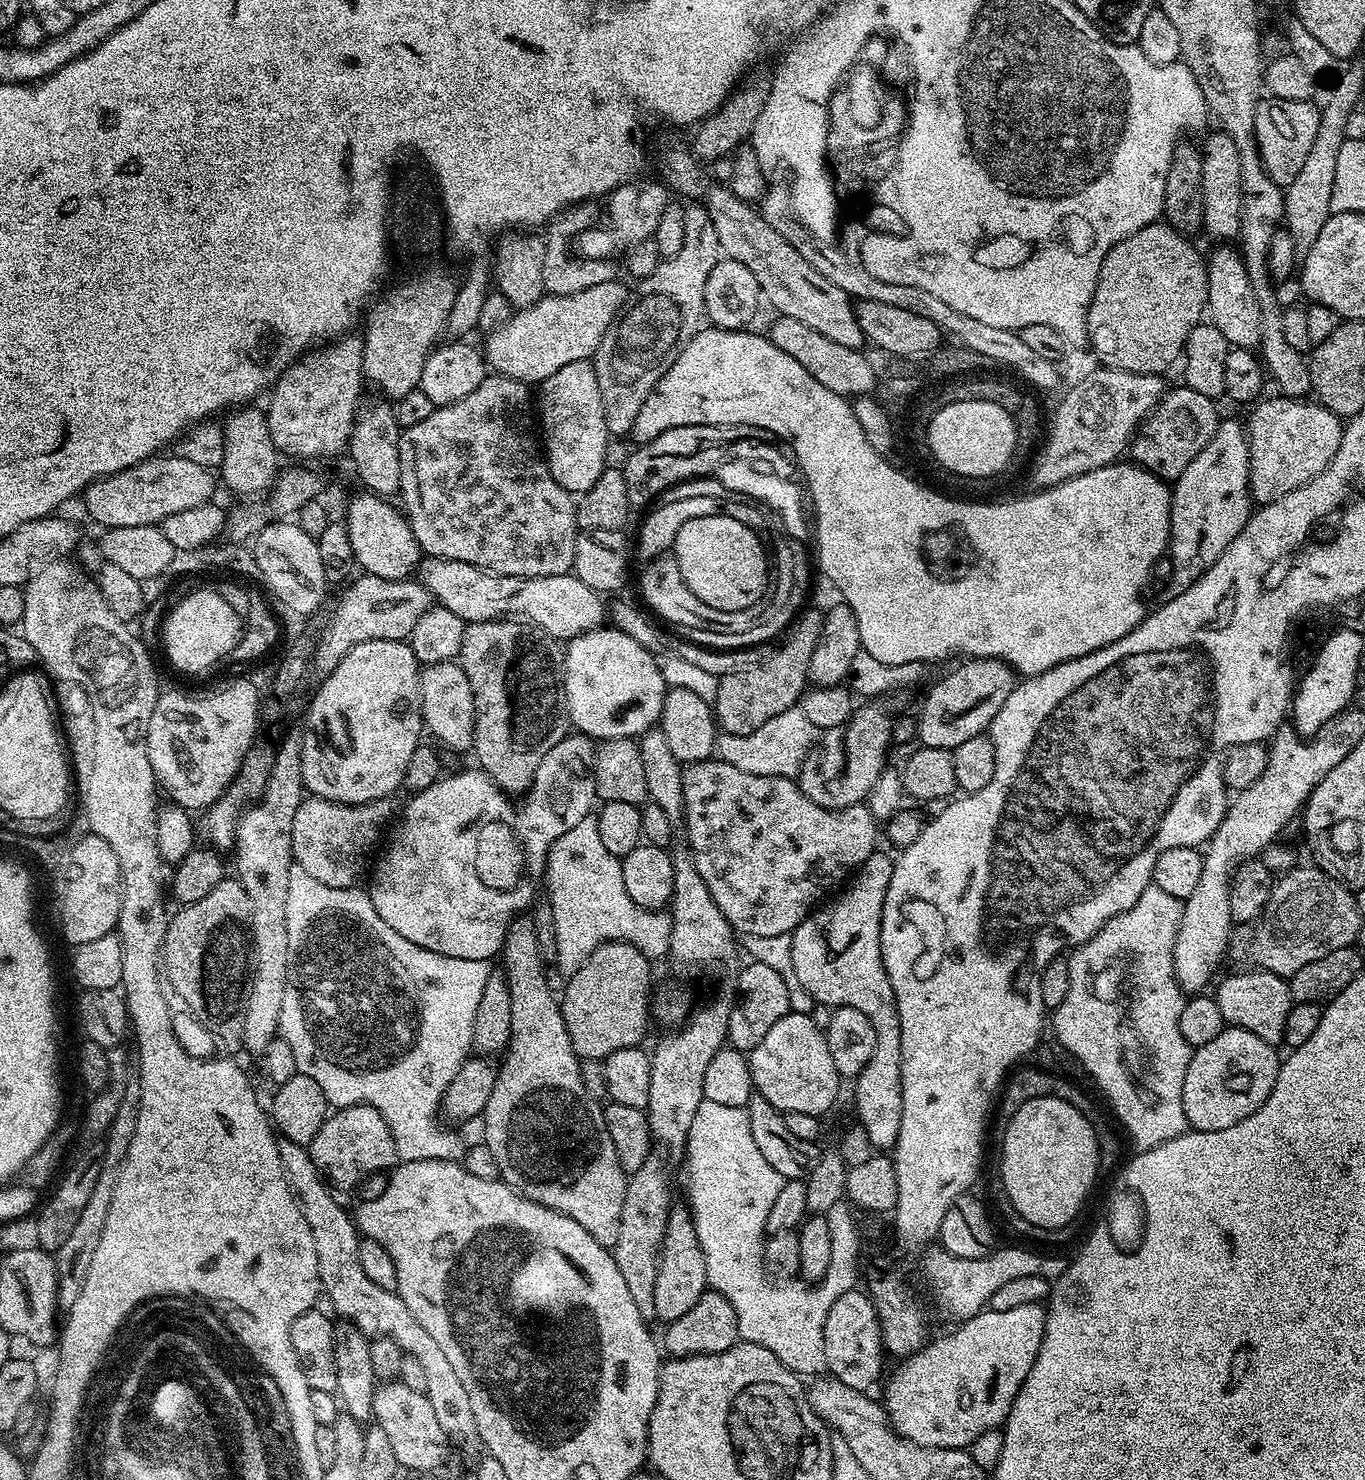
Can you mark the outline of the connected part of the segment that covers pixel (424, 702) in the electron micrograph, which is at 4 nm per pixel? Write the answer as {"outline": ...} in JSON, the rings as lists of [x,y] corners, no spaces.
{"outline":[[[447,660],[437,664],[425,664],[420,669],[420,717],[424,720],[424,728],[433,736],[433,741],[438,740],[456,752],[469,751],[474,742],[474,690],[470,690],[470,678],[466,678],[466,670],[456,660]]]}

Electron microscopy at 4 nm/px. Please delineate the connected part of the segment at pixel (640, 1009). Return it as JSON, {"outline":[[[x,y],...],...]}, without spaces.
{"outline":[[[606,942],[599,944],[590,954],[590,958],[578,970],[578,974],[567,977],[564,996],[559,997],[562,1018],[566,1022],[566,1030],[570,1034],[570,1042],[574,1046],[581,1061],[604,1061],[614,1050],[626,1050],[637,1047],[640,1039],[648,1032],[648,1016],[650,1020],[650,1001],[654,996],[652,988],[653,961],[647,960],[634,946],[626,942]]]}

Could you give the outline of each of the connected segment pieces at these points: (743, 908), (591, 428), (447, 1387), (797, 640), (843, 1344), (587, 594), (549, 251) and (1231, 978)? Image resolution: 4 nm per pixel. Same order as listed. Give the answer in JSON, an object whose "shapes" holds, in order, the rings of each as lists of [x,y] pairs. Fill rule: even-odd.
{"shapes":[[[[719,758],[685,764],[683,769],[682,828],[688,831],[686,847],[692,854],[702,882],[706,882],[706,890],[710,890],[714,902],[718,902],[718,910],[722,910],[726,922],[730,922],[732,929],[741,937],[795,932],[810,909],[819,905],[825,899],[823,896],[839,880],[847,881],[850,873],[859,869],[866,858],[877,851],[878,821],[867,803],[823,808],[802,794],[799,783],[793,777],[746,774],[746,770],[738,770],[738,766],[730,766],[730,762]]],[[[579,360],[552,374],[543,381],[538,390],[538,420],[542,422],[542,442],[544,457],[551,476],[566,491],[579,494],[594,486],[606,467],[606,448],[610,437],[602,411],[602,396],[599,393],[597,375],[594,374],[591,361]]],[[[283,1138],[277,1139],[276,1145],[288,1184],[292,1187],[294,1198],[306,1218],[306,1226],[310,1226],[310,1234],[314,1234],[314,1250],[318,1250],[320,1287],[326,1300],[328,1296],[329,1302],[332,1303],[331,1311],[340,1320],[348,1320],[355,1328],[362,1330],[364,1336],[393,1340],[405,1354],[418,1358],[418,1362],[426,1370],[426,1394],[434,1406],[434,1414],[438,1414],[438,1423],[442,1425],[442,1430],[446,1430],[453,1443],[458,1442],[466,1455],[472,1456],[471,1458],[479,1457],[482,1445],[478,1425],[474,1423],[474,1409],[470,1407],[466,1386],[462,1386],[454,1366],[450,1366],[446,1359],[446,1353],[420,1325],[418,1318],[414,1318],[414,1314],[406,1310],[406,1302],[402,1302],[400,1296],[390,1290],[382,1290],[382,1286],[370,1282],[370,1277],[362,1270],[362,1262],[358,1260],[358,1246],[362,1237],[356,1221],[350,1212],[332,1197],[333,1189],[314,1166],[307,1147]]],[[[816,608],[810,609],[809,612],[801,611],[795,617],[790,631],[783,637],[784,645],[773,656],[771,653],[757,664],[745,664],[744,667],[723,673],[719,677],[714,715],[717,725],[723,731],[730,734],[754,734],[758,726],[770,722],[770,718],[782,714],[782,710],[799,705],[800,697],[810,684],[810,658],[813,657],[814,648],[823,632],[824,619],[825,613]]],[[[853,1290],[842,1294],[842,1298],[838,1298],[838,1302],[828,1308],[824,1327],[824,1349],[831,1379],[859,1392],[868,1392],[884,1368],[886,1353],[876,1304],[867,1291],[860,1291]]],[[[443,555],[421,559],[418,579],[428,591],[429,597],[446,610],[454,610],[458,618],[468,624],[477,624],[483,620],[503,620],[505,618],[523,618],[527,623],[536,625],[547,636],[557,642],[573,640],[592,628],[599,628],[606,620],[605,597],[590,590],[575,574],[567,576],[495,576],[484,568],[470,562],[445,560]]],[[[581,202],[573,204],[572,207],[564,209],[558,215],[553,216],[543,233],[545,254],[543,255],[543,285],[544,291],[550,296],[573,296],[578,290],[590,290],[590,286],[598,286],[602,282],[610,282],[617,279],[615,259],[589,260],[579,259],[574,255],[574,248],[568,245],[568,240],[575,241],[580,233],[588,228],[596,227],[601,219],[602,212],[596,209],[597,205],[592,202]],[[572,252],[573,256],[572,257]],[[580,263],[583,263],[582,266]]],[[[1236,971],[1240,972],[1232,972],[1229,976],[1221,975],[1220,985],[1219,980],[1215,985],[1214,999],[1218,1002],[1218,1010],[1222,1010],[1225,1025],[1250,1030],[1250,1034],[1258,1034],[1258,1038],[1267,1044],[1283,1045],[1286,1014],[1290,1014],[1294,1003],[1288,989],[1288,980],[1273,972]]]]}

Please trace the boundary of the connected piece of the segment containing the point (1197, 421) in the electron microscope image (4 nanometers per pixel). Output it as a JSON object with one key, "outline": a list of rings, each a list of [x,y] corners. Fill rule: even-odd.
{"outline":[[[1187,386],[1169,387],[1143,424],[1136,430],[1130,445],[1130,456],[1139,467],[1152,472],[1165,482],[1175,482],[1198,458],[1202,446],[1214,438],[1218,415],[1217,401],[1206,394],[1198,394],[1198,390]],[[1133,456],[1133,457],[1132,457]]]}

